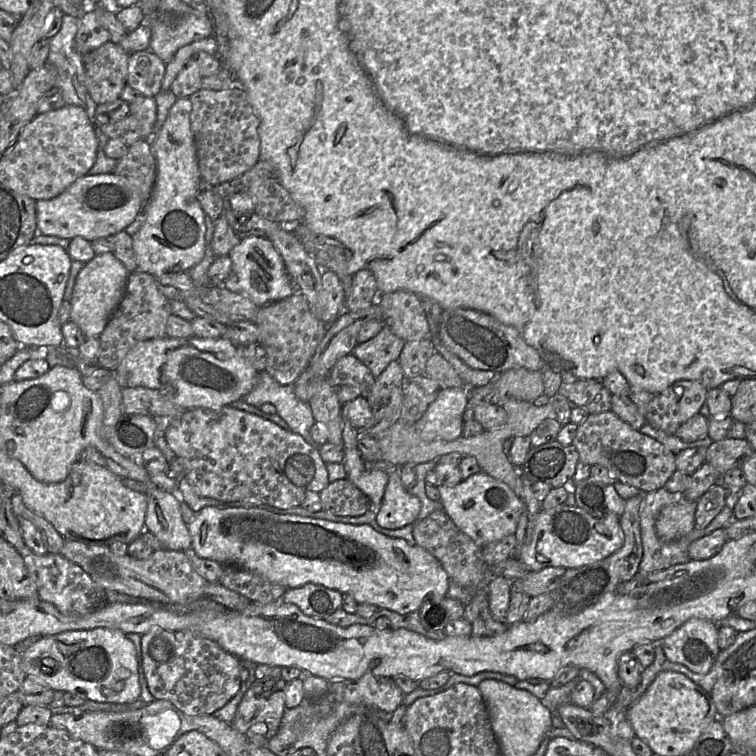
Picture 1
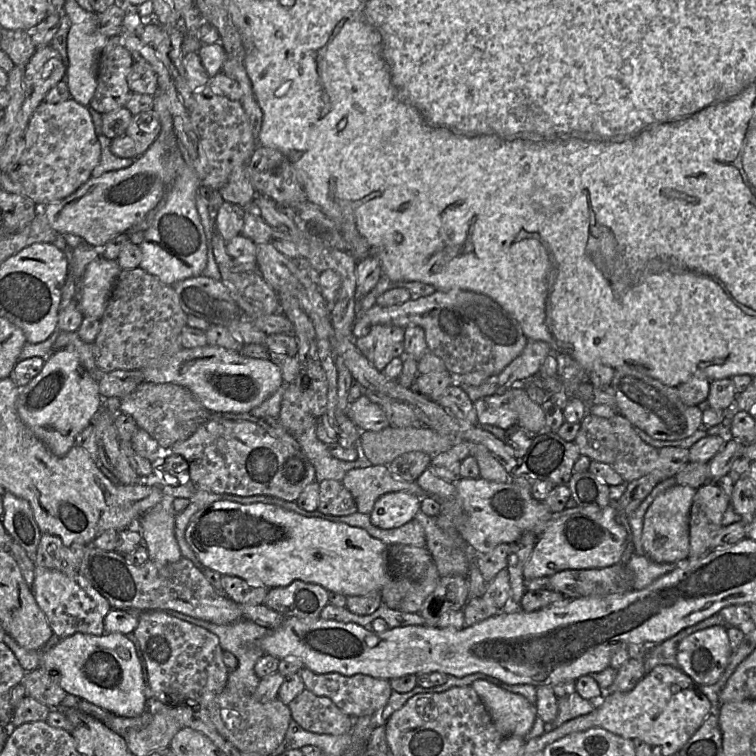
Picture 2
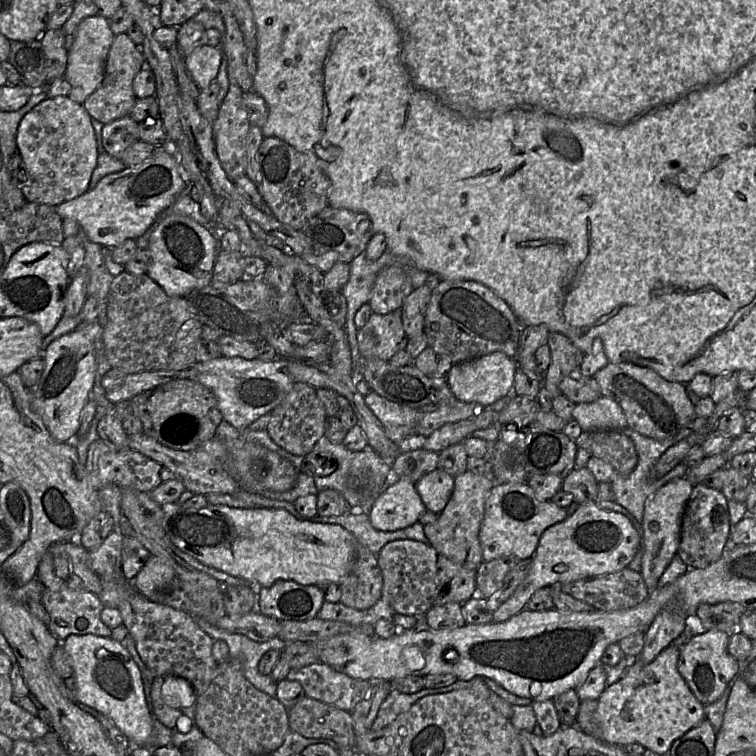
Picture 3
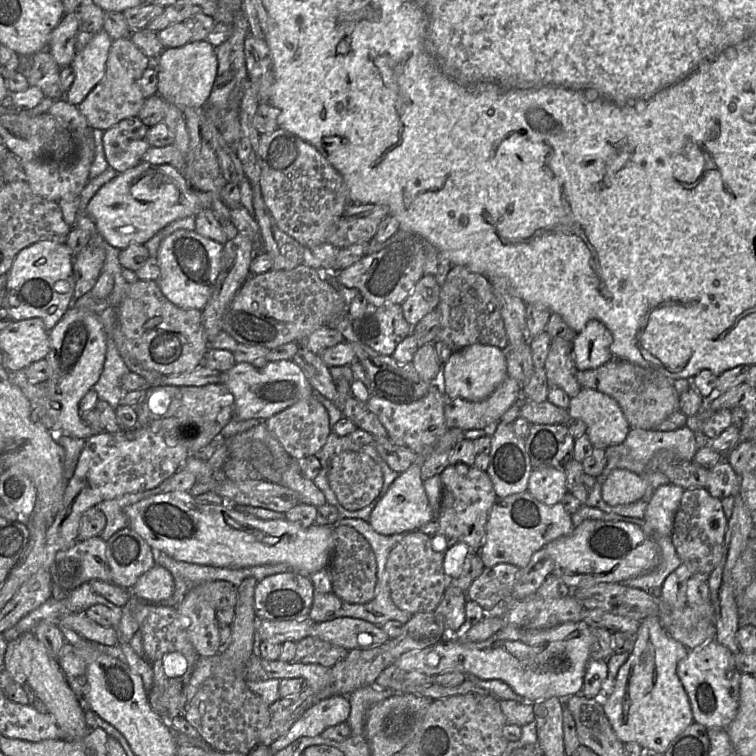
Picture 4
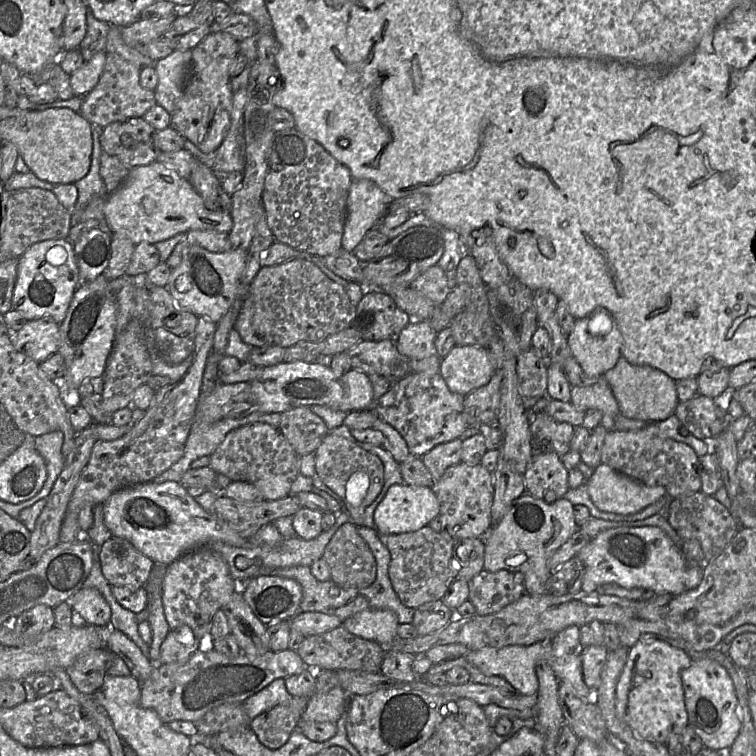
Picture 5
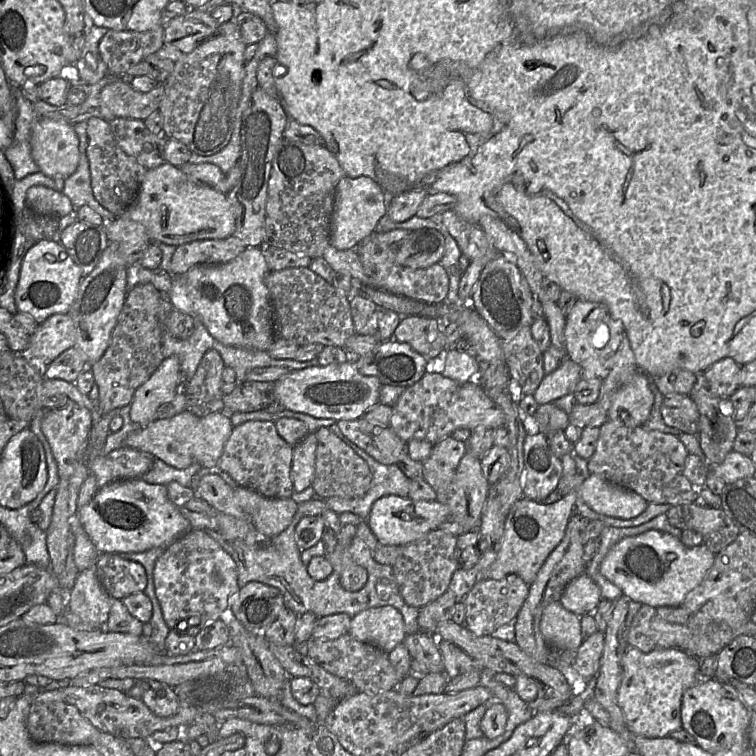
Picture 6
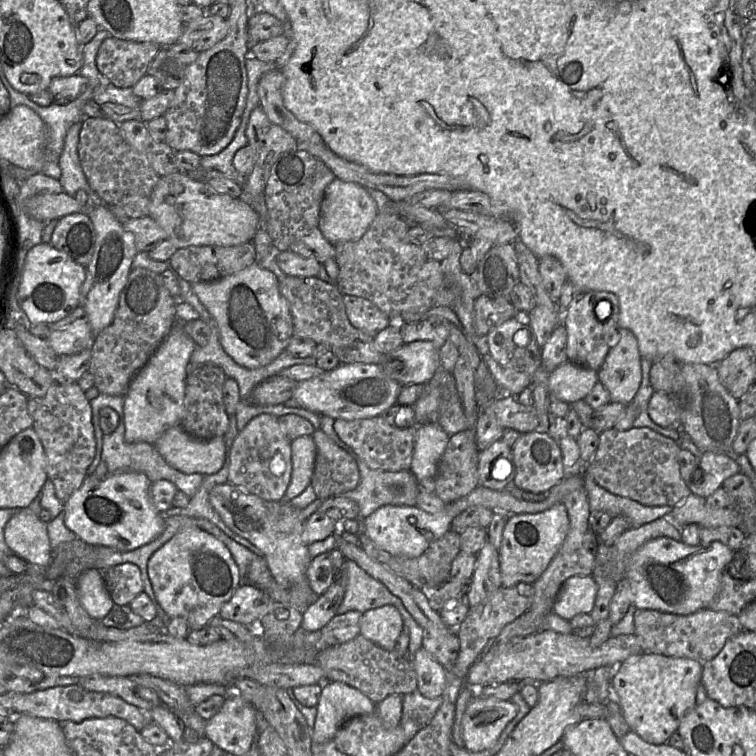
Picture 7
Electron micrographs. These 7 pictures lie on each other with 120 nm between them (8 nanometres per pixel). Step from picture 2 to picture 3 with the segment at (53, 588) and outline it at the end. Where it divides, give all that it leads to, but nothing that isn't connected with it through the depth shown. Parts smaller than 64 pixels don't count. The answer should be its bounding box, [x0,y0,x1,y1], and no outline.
[41,588,112,641]

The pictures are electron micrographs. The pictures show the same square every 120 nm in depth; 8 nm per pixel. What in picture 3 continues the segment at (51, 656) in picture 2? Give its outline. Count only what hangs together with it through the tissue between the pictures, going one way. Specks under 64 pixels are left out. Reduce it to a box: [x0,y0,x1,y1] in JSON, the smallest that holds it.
[62,634,154,749]

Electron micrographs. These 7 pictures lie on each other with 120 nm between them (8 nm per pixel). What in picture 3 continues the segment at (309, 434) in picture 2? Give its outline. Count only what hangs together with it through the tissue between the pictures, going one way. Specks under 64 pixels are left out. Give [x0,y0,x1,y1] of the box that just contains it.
[313,435,391,513]

